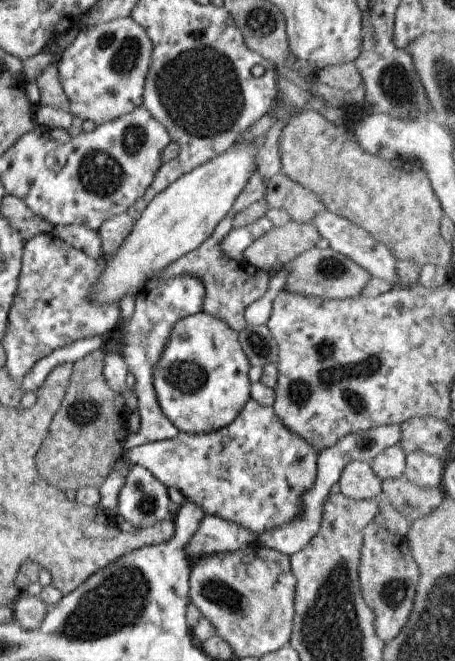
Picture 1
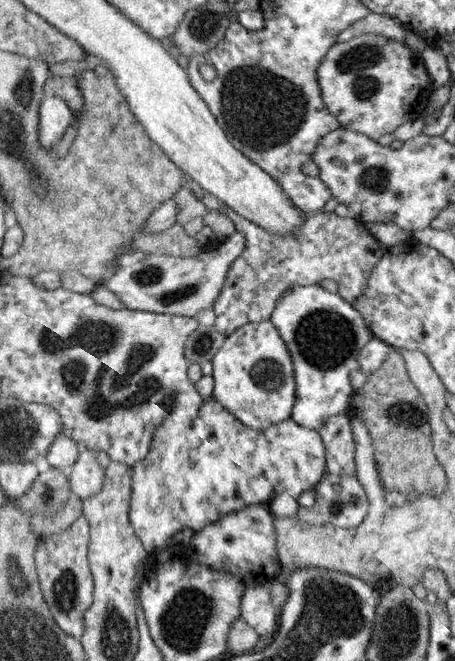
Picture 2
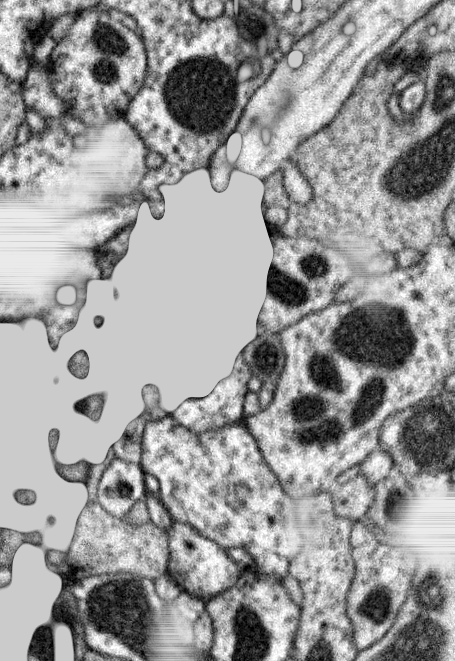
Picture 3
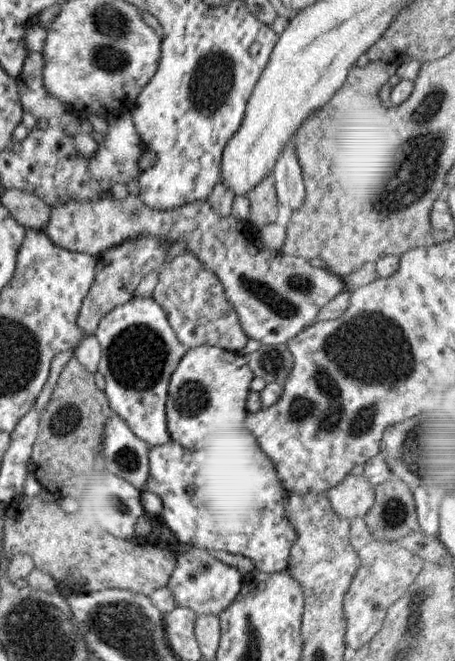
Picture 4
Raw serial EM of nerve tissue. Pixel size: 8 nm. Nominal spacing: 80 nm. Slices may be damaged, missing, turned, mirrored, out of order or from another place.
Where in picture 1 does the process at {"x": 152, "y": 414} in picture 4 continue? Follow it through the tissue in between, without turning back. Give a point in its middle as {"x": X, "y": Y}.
{"x": 157, "y": 306}

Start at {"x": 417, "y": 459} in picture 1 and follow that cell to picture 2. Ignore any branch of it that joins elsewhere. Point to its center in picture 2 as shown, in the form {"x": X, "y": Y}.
{"x": 15, "y": 479}

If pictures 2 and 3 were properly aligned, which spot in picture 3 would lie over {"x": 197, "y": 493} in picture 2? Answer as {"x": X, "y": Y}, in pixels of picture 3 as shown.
{"x": 237, "y": 516}

